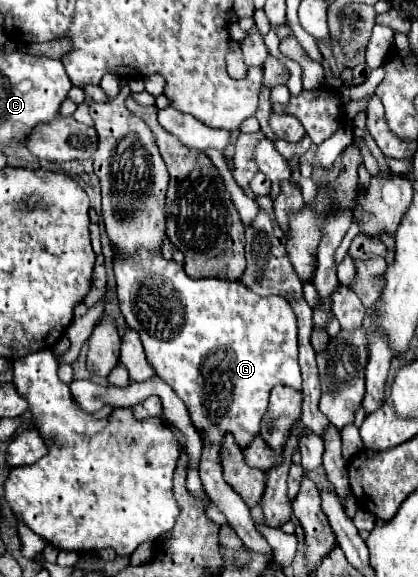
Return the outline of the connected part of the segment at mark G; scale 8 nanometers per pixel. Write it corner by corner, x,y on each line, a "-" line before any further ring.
114,251
114,273
118,283
120,309
126,317
128,327
140,335
146,359
150,361
156,375
164,379
186,403
192,425
198,431
206,433
202,437
204,451
200,461
200,479
208,497
220,507
220,511
226,515
228,523
234,527
246,547
272,557
270,545
256,531
250,519
248,505
222,479
218,449
226,431
234,435
240,447
246,447
250,443
250,439
260,429
270,391
276,385
288,385
296,391
302,391
302,375
298,365
298,321
292,307
284,297
260,297
252,293
242,281
190,279
184,273
182,265
178,265
176,261
166,261
162,255
150,255
146,251
136,257
122,257
118,251

